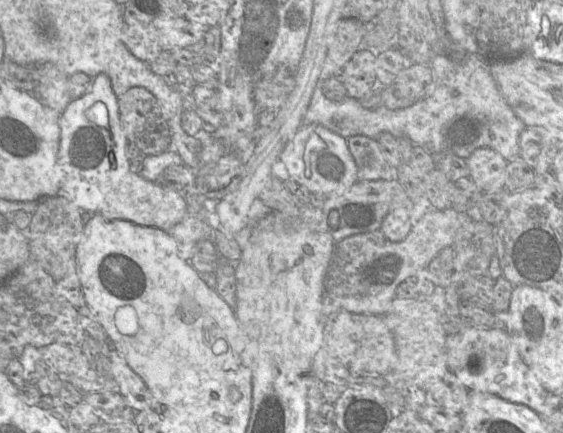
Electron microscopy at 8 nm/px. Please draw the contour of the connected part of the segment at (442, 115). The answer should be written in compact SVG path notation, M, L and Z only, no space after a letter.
M438 54L432 58L430 68L433 72L433 81L427 95L413 105L401 109L388 109L383 106L376 109L366 109L358 100L351 97L339 102L331 101L323 93L323 80L321 80L320 75L307 108L303 125L320 124L346 139L355 135L376 138L382 132L389 132L396 138L407 138L414 145L425 148L433 155L450 152L467 159L474 150L481 147L490 147L500 153L507 162L519 157L519 138L526 126L516 116L500 93L487 61L478 54L466 54L461 61L451 59L445 54Z

